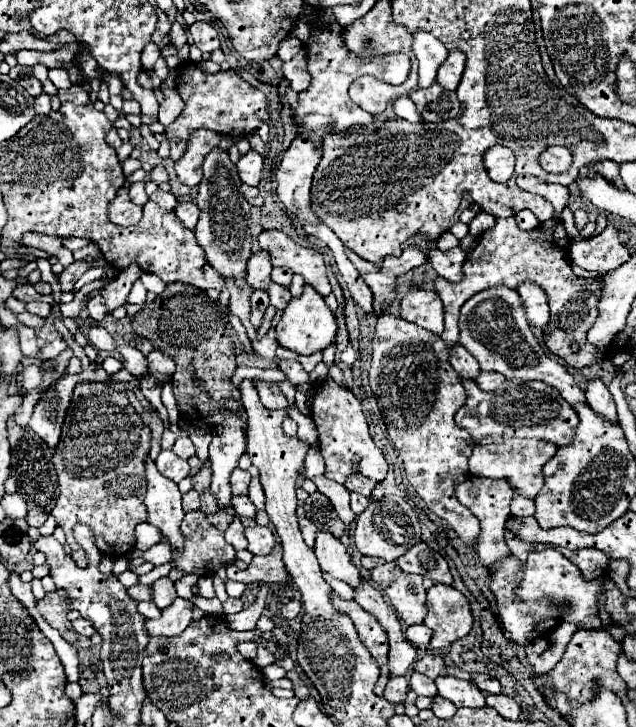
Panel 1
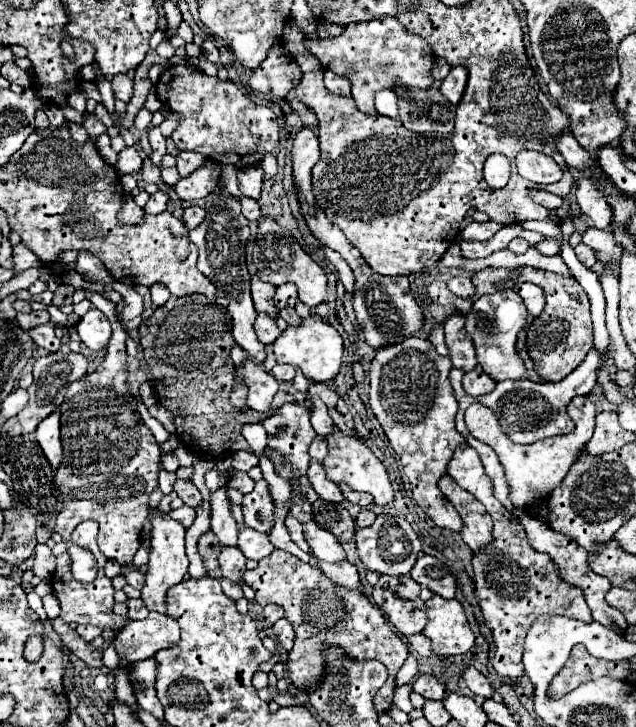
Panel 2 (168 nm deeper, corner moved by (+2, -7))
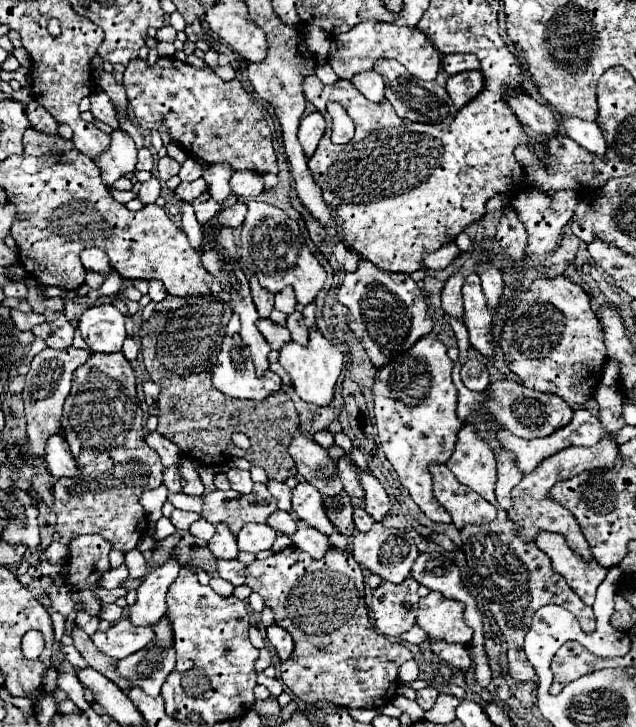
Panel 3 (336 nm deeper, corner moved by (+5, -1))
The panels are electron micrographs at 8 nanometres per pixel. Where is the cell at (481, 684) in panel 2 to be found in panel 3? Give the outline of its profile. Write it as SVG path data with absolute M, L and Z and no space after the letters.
M431 640L431 650L445 660L447 664L459 668L459 670L469 670L471 668L471 656L467 646L463 644L449 644L445 640Z

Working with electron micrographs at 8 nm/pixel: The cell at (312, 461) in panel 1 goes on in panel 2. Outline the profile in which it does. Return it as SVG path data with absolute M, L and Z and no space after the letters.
M316 436L314 438L314 442L310 444L310 458L314 458L314 460L318 460L318 462L322 462L324 458L326 458L326 454L328 454L328 448L326 448L326 438L324 436Z

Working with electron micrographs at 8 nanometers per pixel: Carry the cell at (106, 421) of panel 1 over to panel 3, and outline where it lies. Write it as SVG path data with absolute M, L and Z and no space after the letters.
M91 354L73 374L73 388L63 408L63 436L79 464L77 478L61 478L53 486L53 510L57 514L55 532L61 538L77 538L81 534L99 534L113 544L115 550L129 552L137 546L147 530L147 520L139 496L163 482L163 464L157 452L145 442L143 410L135 390L135 374L129 360L119 354Z

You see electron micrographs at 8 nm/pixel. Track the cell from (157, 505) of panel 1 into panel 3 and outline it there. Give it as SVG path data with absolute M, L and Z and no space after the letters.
M169 560L153 570L137 588L137 602L129 608L129 620L135 626L153 626L165 614L165 594L179 574L179 564Z

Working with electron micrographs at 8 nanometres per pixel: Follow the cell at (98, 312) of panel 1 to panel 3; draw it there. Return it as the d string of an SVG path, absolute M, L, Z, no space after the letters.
M95 304L79 320L83 340L91 352L113 354L121 352L127 338L125 316L113 304Z

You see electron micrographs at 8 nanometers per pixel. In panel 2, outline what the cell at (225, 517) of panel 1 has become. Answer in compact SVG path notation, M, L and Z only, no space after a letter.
M208 530L208 532L204 532L200 536L198 552L200 552L202 560L204 560L204 566L206 566L208 574L214 576L214 578L220 578L220 568L218 568L218 554L220 554L220 550L222 550L222 546L218 544L216 534L212 530Z

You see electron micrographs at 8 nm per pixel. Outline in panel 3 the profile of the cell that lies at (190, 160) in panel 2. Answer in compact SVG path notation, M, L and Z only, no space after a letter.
M187 158L187 160L185 160L185 164L181 166L179 178L181 178L183 182L197 180L197 178L201 178L203 170L205 170L205 164L203 164L203 162L199 162L199 160L193 160L193 158Z

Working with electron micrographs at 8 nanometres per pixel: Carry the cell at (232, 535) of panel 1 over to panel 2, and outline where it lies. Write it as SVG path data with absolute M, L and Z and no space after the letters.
M238 546L222 548L218 562L220 562L220 570L222 570L224 578L230 578L236 584L242 580L242 572L246 570L246 558Z

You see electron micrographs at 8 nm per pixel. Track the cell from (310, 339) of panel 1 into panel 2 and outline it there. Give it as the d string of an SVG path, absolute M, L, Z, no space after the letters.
M312 314L308 318L304 318L300 322L300 326L288 326L272 344L272 350L276 354L276 360L280 364L292 364L298 366L304 376L308 380L316 380L316 382L328 382L332 380L338 370L340 370L340 362L342 362L342 338L336 332L336 328L332 328L328 322L324 322L318 314Z

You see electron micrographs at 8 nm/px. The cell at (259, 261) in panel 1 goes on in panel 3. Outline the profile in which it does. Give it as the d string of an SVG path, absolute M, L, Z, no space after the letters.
M251 278L249 280L251 284L251 294L253 294L253 302L257 306L257 312L261 318L269 318L271 310L275 308L275 302L273 302L273 294L269 294L267 290L263 290L257 282L257 278Z

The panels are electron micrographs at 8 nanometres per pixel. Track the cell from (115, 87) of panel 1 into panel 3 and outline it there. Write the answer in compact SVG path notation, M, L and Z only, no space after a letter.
M169 56L157 58L153 66L141 58L131 60L123 74L123 84L141 128L161 132L159 128L165 126L173 142L209 166L229 164L233 170L277 174L271 130L261 108L255 106L239 80L221 80L211 68L197 70Z

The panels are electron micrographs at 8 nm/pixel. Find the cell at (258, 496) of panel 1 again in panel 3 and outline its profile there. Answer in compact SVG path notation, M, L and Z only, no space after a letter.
M255 484L251 494L237 494L233 490L213 490L205 494L201 516L213 526L227 524L237 536L247 522L265 522L275 510L277 500L263 484Z

